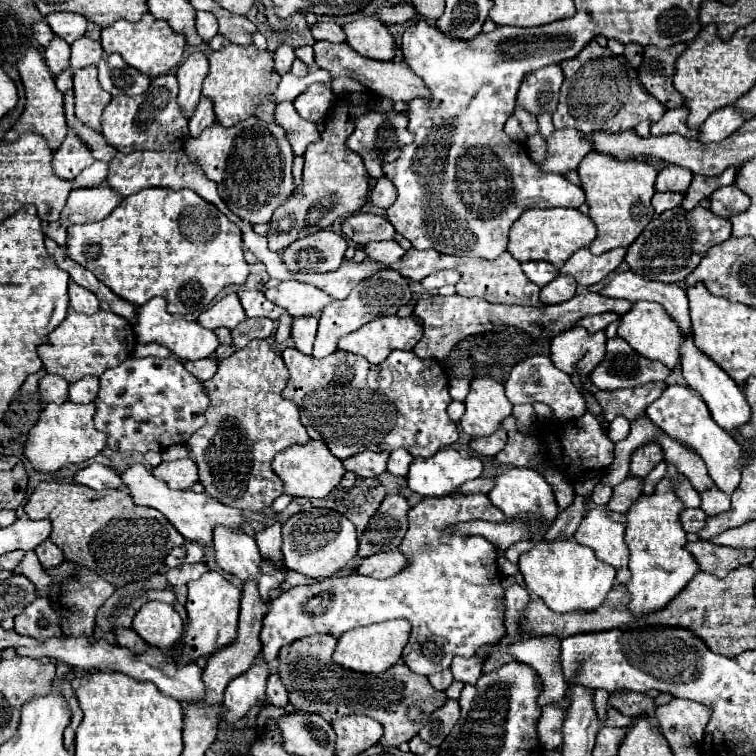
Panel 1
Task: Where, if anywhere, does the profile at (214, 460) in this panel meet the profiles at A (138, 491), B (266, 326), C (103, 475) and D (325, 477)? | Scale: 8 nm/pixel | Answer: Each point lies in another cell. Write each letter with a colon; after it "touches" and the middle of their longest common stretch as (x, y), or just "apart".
A: touches (222, 502)
B: touches (251, 340)
C: apart
D: touches (277, 455)

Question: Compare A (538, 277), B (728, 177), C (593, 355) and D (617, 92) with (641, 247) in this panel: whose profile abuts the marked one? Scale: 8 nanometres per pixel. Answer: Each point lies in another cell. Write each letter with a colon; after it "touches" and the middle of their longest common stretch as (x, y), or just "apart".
A: apart
B: touches (688, 209)
C: apart
D: apart

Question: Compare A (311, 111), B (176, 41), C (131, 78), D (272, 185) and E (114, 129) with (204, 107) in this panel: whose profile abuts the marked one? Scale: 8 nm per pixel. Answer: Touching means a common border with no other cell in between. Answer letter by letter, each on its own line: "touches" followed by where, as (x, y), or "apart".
A: apart
B: apart
C: apart
D: touches (202, 131)
E: touches (187, 128)

